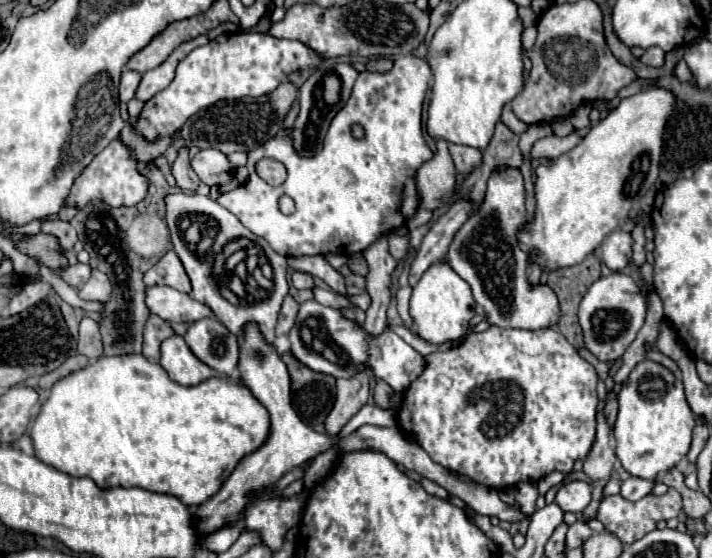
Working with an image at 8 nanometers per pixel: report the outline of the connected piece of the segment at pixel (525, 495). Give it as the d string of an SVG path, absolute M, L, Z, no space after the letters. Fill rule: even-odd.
M518 483L518 487L514 489L516 495L516 503L522 509L522 513L526 513L526 517L532 517L536 511L536 499L538 499L538 489L536 483Z

